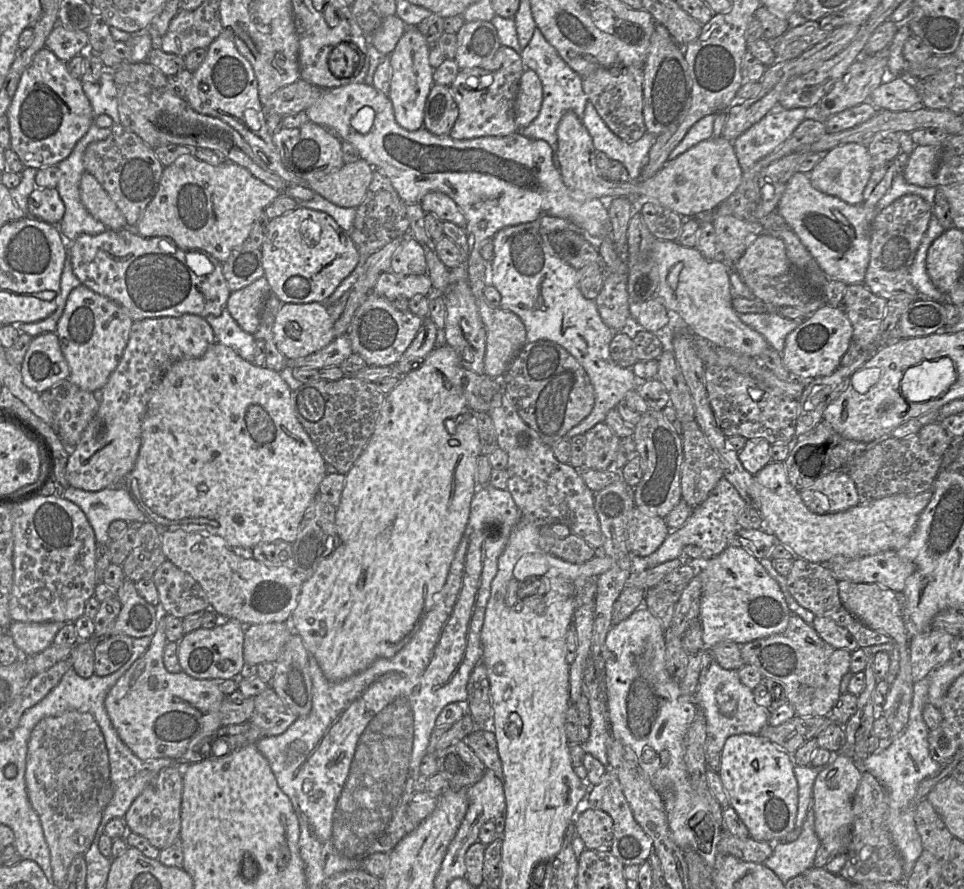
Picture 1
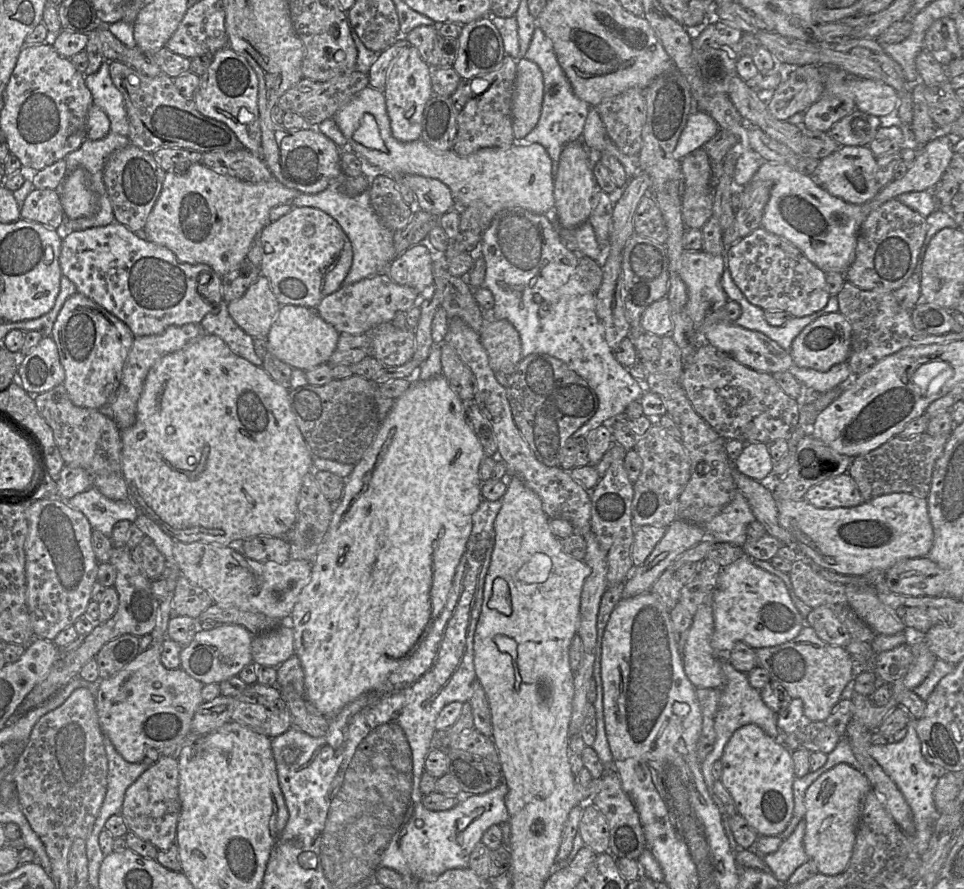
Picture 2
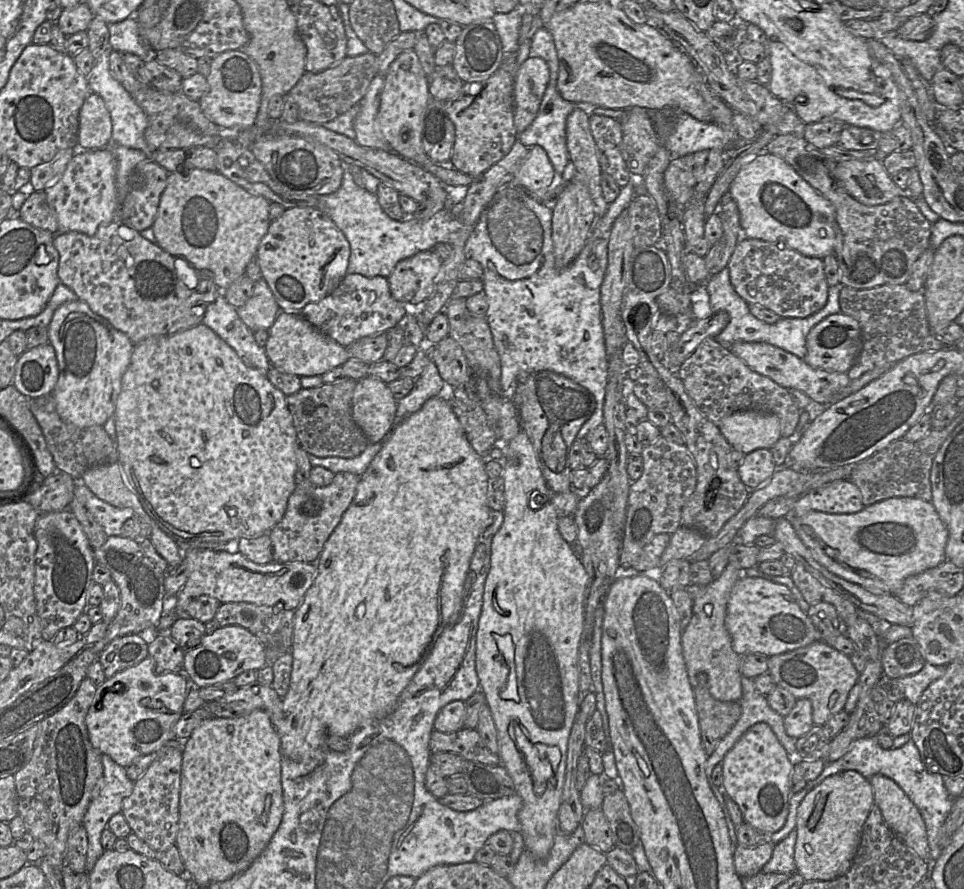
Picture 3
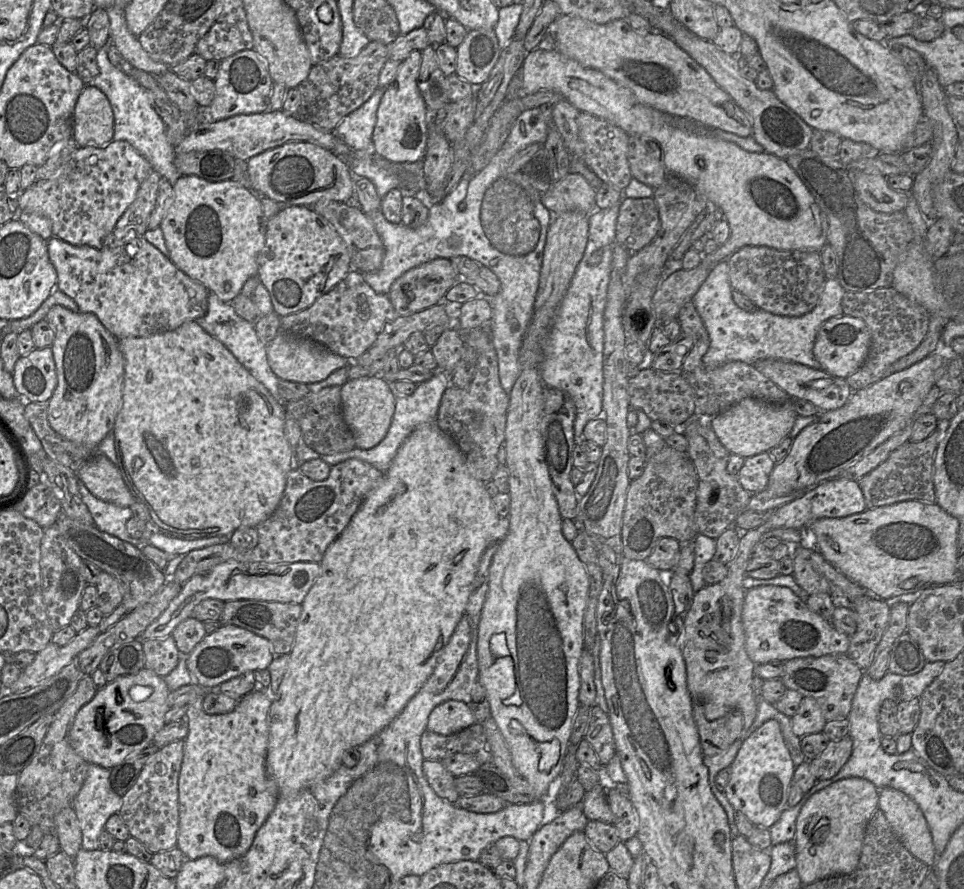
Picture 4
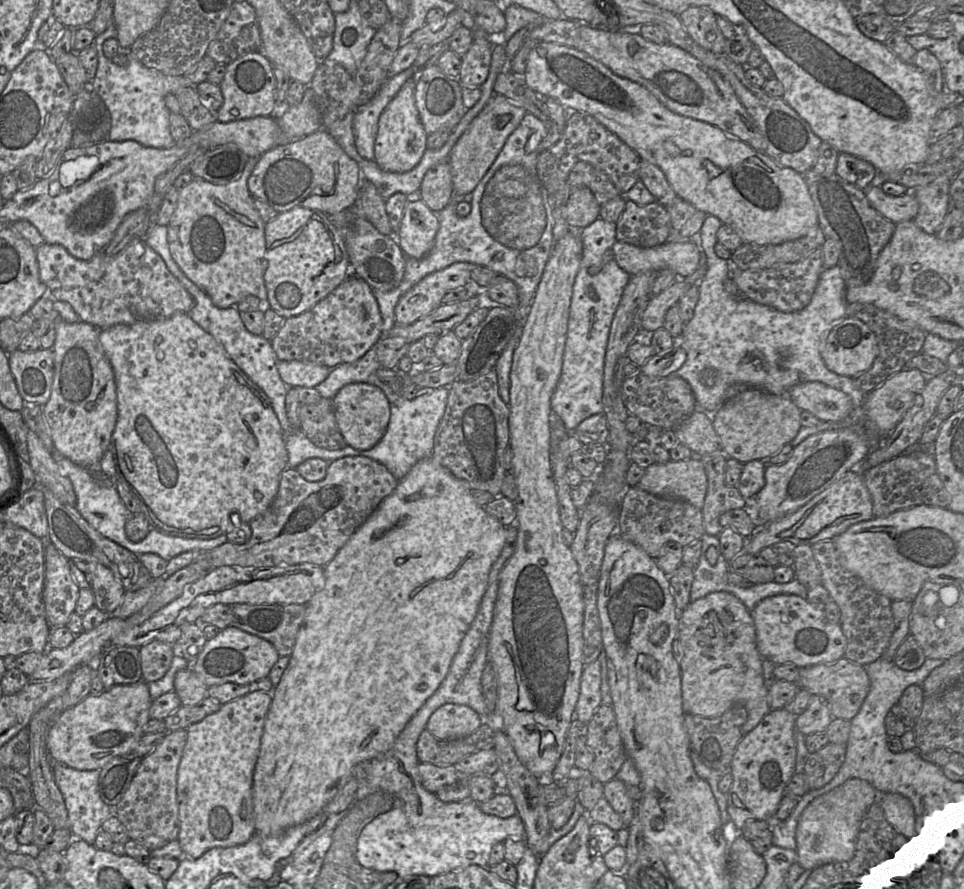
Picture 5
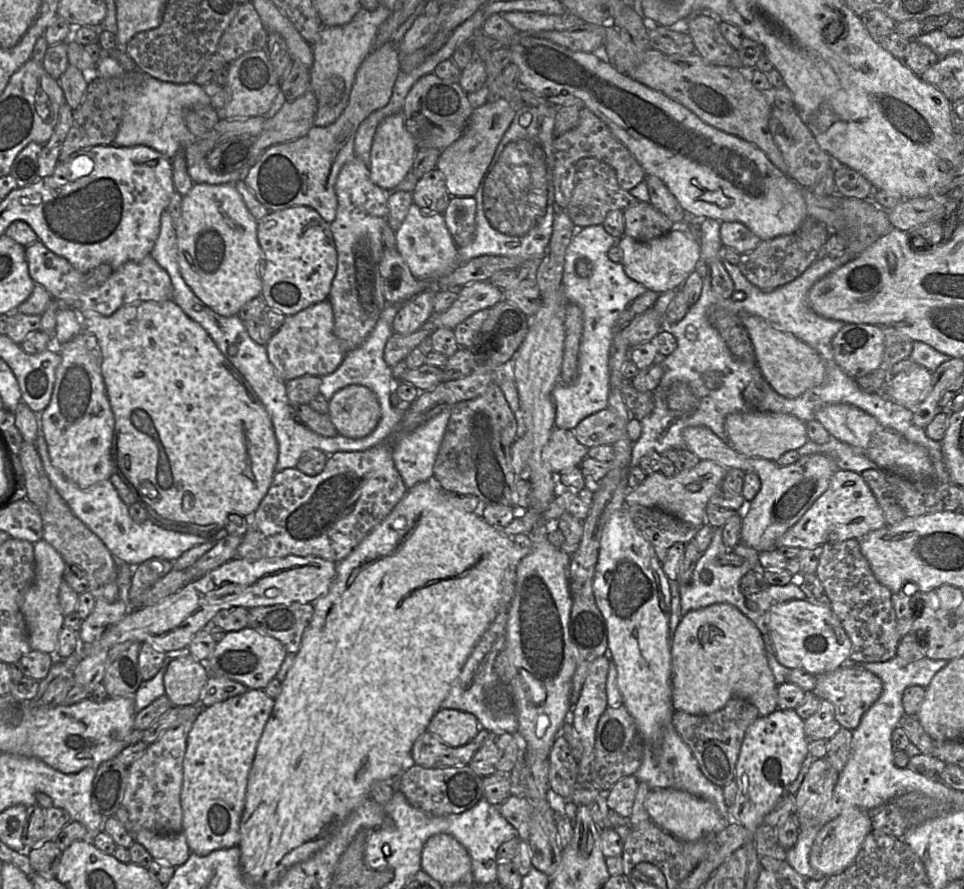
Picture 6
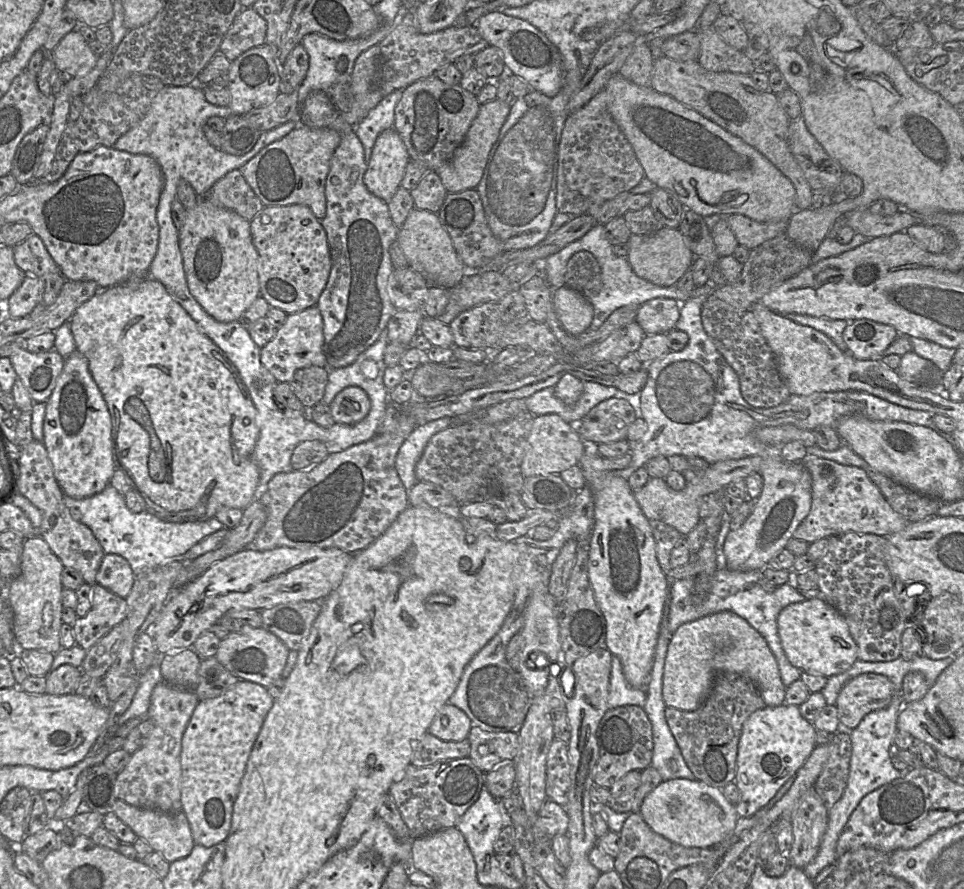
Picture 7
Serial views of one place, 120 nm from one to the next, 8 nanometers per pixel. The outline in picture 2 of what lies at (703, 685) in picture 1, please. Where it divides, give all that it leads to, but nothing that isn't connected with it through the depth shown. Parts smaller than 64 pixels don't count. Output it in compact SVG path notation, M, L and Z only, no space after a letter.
M717 653L718 659L721 663L722 670L725 676L725 683L720 689L720 699L718 702L718 707L714 719L714 729L716 733L715 742L713 749L706 756L704 761L701 763L701 772L706 784L708 793L713 800L714 804L717 806L718 811L721 816L722 825L724 831L729 840L730 848L733 852L743 850L744 848L740 847L734 839L733 833L729 825L729 816L722 801L716 795L714 791L714 778L712 777L711 770L715 761L720 760L725 745L729 741L733 733L747 725L747 724L756 724L759 726L767 735L771 738L776 739L780 733L780 730L777 726L777 714L773 712L762 700L760 692L754 689L749 681L746 673L739 672L736 670L731 663L729 662L729 653Z

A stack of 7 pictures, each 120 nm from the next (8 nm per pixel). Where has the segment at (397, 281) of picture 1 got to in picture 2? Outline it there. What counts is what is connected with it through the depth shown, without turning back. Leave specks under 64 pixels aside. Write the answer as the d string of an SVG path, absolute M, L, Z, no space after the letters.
M382 273L342 286L323 298L315 310L338 333L364 334L381 323L391 322L398 311L407 312L417 305L421 298L415 289L399 285L387 273Z

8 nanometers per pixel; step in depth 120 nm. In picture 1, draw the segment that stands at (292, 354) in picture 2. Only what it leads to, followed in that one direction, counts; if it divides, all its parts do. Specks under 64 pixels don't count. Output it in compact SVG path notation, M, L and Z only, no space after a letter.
M317 302L282 304L273 324L273 338L277 349L287 360L306 357L326 347L335 339L327 305Z

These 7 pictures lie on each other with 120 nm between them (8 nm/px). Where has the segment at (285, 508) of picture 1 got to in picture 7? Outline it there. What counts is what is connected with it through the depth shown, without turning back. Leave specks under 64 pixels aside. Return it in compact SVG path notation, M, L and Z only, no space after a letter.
M148 276L138 284L118 284L103 289L76 309L69 324L76 351L88 360L91 375L108 406L112 423L113 463L115 465L116 462L116 469L125 473L132 490L143 498L147 511L168 522L195 522L215 517L217 511L223 507L244 510L256 500L260 473L251 454L259 437L259 428L256 408L249 390L225 353L202 332L198 324L169 295L162 283Z

